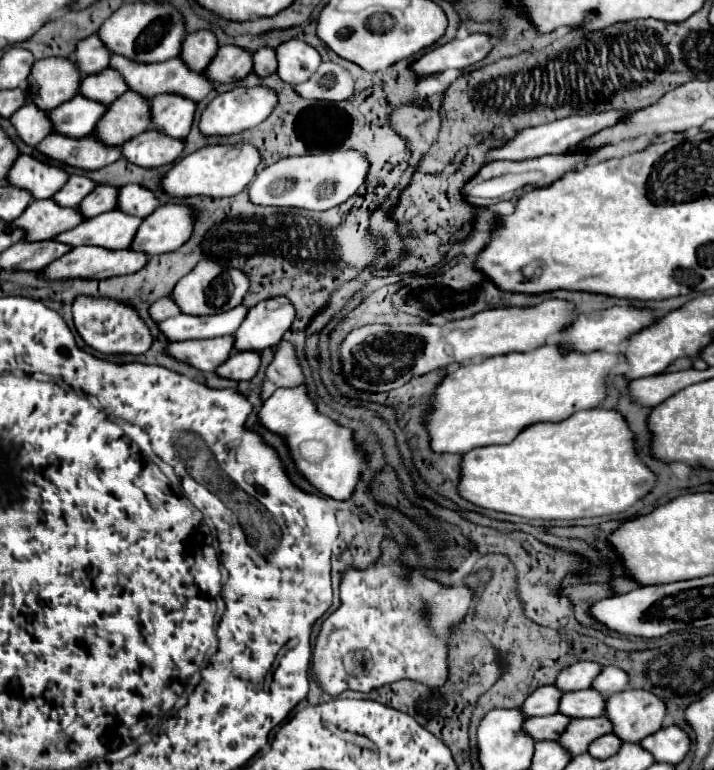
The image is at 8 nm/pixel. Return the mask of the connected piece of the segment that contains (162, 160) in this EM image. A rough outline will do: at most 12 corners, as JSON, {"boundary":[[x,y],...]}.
{"boundary":[[148,129],[122,145],[122,157],[150,169],[174,163],[182,139]]}

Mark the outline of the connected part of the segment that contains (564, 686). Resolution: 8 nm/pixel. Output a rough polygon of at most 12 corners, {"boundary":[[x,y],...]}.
{"boundary":[[580,661],[558,673],[560,691],[588,689],[602,671],[600,665]]}

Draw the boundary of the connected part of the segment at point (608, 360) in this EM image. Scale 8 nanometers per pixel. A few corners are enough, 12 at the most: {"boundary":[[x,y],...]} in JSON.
{"boundary":[[556,345],[450,369],[434,453],[510,443],[606,397],[612,353]]}

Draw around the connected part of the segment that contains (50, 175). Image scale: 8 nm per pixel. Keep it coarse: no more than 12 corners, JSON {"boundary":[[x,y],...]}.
{"boundary":[[20,155],[8,183],[32,201],[50,199],[68,175],[60,167]]}

